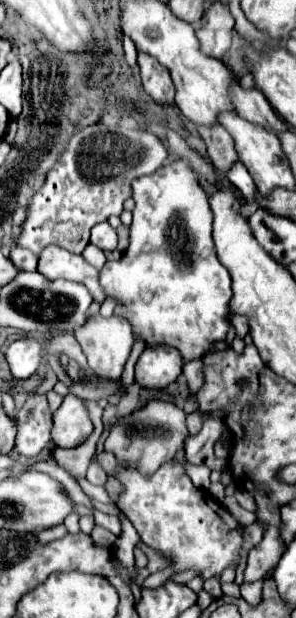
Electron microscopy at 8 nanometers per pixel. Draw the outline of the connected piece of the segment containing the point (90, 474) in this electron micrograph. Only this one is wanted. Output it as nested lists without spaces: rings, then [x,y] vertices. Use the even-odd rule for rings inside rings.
[[[95,454],[93,458],[91,459],[91,462],[89,464],[87,473],[86,473],[86,479],[94,484],[98,485],[98,483],[105,483],[107,481],[107,474],[106,472],[101,468],[99,463],[96,461]]]

